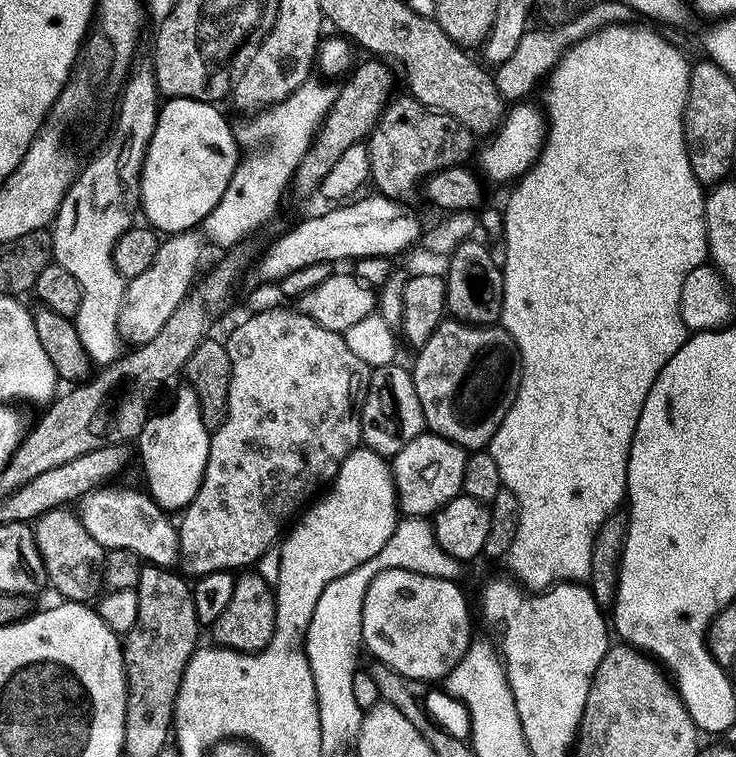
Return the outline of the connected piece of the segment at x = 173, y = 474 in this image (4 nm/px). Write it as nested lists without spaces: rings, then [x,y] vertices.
[[[191,386],[183,387],[177,390],[172,405],[165,412],[160,412],[157,416],[156,413],[149,415],[138,441],[140,464],[144,467],[144,480],[148,483],[146,492],[158,507],[165,510],[173,510],[172,508],[183,510],[188,507],[194,494],[198,494],[210,450],[210,429],[204,424],[196,391]]]

